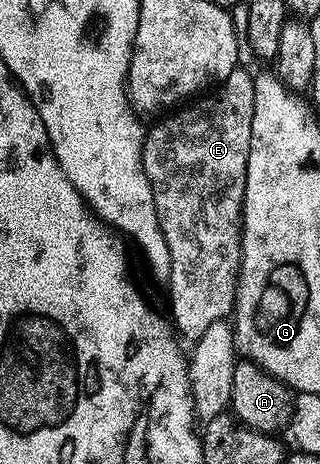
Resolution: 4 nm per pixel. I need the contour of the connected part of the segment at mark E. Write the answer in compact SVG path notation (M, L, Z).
M244 67L233 69L225 81L205 95L210 97L202 96L197 99L202 101L194 100L189 103L194 105L178 108L174 117L162 116L157 119L162 121L155 122L153 126L150 124L143 143L143 171L153 192L159 227L163 231L163 239L167 239L167 251L171 251L171 271L167 282L169 309L173 312L171 325L189 343L199 340L211 323L226 320L232 314L237 298L237 272L241 269L241 208L245 202L251 119L255 111L253 79L254 74L248 73Z

